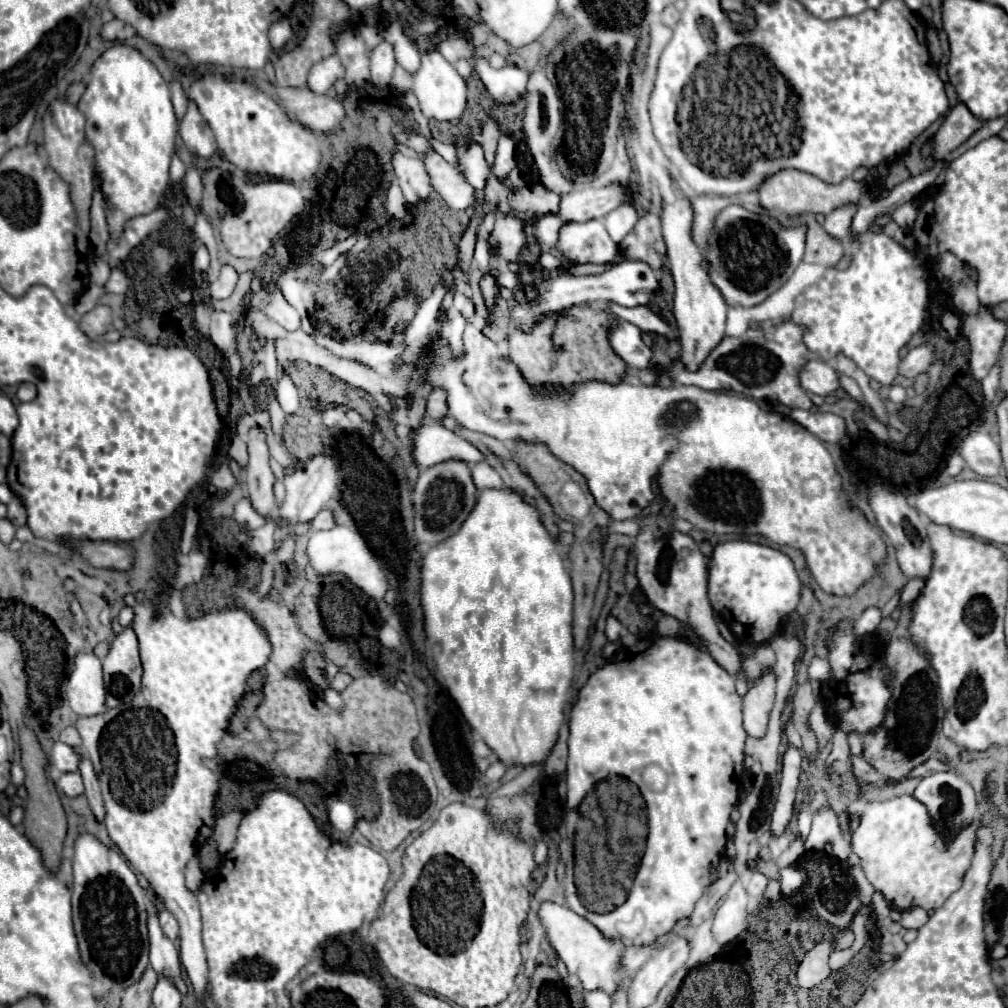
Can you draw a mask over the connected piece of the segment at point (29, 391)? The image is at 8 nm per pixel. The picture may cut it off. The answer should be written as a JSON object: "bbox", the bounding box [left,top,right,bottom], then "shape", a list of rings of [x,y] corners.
{"bbox":[17,382,37,402],"shape":[[[29,382],[21,384],[19,390],[17,390],[17,398],[19,398],[21,402],[31,402],[35,396],[37,396],[37,390],[35,390],[35,386],[29,384]]]}

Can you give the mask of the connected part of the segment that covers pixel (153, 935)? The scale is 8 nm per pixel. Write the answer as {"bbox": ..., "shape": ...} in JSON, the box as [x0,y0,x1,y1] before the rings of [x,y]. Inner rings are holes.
{"bbox":[147,908,185,994],"shape":[[[157,908],[147,910],[147,930],[149,930],[149,964],[151,968],[161,974],[165,972],[167,976],[173,976],[173,982],[177,984],[179,992],[185,994],[185,982],[181,980],[181,964],[179,964],[179,954],[173,946],[173,942],[163,934],[157,918]]]}

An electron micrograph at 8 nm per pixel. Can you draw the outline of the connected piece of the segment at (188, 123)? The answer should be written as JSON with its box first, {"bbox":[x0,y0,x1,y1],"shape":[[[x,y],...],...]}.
{"bbox":[179,102,217,158],"shape":[[[189,102],[187,114],[181,120],[179,134],[193,158],[211,158],[217,152],[213,132],[193,102]]]}

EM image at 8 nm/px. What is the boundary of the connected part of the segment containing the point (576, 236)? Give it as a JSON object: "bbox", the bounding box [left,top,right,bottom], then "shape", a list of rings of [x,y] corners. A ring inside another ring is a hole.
{"bbox":[557,222,619,264],"shape":[[[569,222],[561,228],[561,240],[557,244],[561,254],[577,264],[609,264],[615,260],[619,248],[607,234],[603,222]]]}

